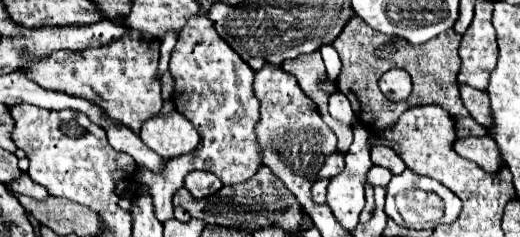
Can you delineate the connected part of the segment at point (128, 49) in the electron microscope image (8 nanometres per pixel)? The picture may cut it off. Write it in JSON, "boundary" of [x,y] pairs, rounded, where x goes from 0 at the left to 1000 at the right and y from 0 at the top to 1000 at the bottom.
{"boundary":[[[242,118],[242,143],[223,177],[212,177],[208,194],[165,203],[165,211],[112,211],[112,219],[100,219],[92,245],[81,245],[77,262],[69,245],[46,236],[42,295],[50,304],[54,329],[73,346],[85,380],[108,380],[108,388],[138,397],[150,414],[165,414],[185,447],[200,456],[200,481],[212,515],[227,515],[235,532],[246,532],[258,565],[269,565],[273,515],[304,481],[312,456],[308,338],[300,329],[304,245],[308,245],[308,160],[292,160],[292,143],[269,143],[269,127]]]}

